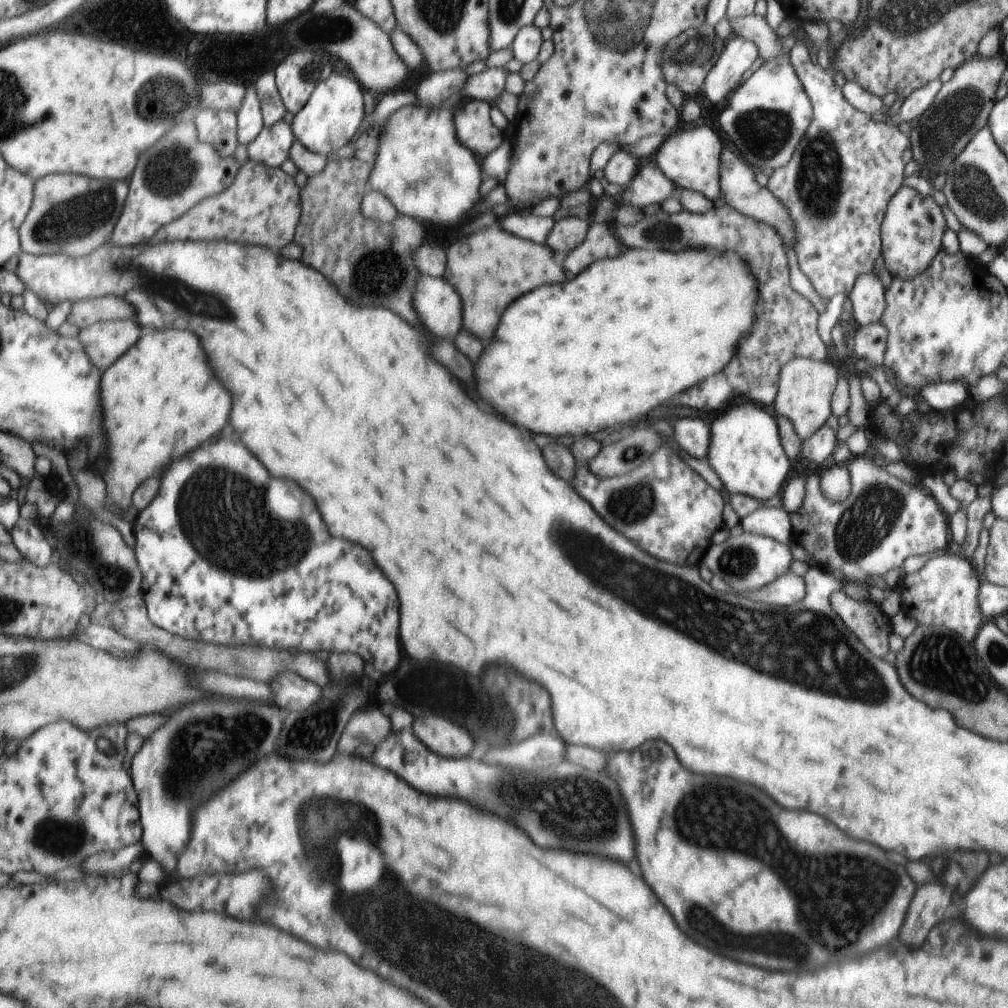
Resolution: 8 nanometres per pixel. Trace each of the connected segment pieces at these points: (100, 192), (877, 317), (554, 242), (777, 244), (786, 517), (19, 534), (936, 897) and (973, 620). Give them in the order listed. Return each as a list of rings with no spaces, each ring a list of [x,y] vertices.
[[[56,174],[41,178],[36,182],[36,206],[22,226],[23,252],[36,256],[64,252],[72,258],[92,254],[94,250],[102,248],[114,234],[129,194],[130,182],[106,182],[76,174]]]
[[[874,272],[858,276],[853,290],[849,292],[849,298],[853,304],[849,316],[854,316],[860,326],[880,323],[882,312],[886,309],[886,298],[882,282]]]
[[[574,216],[562,218],[554,223],[545,245],[552,252],[560,252],[565,256],[582,244],[590,226],[592,226],[591,220],[581,220]]]
[[[728,202],[713,206],[704,214],[694,214],[683,209],[679,213],[668,214],[658,211],[645,214],[634,225],[622,225],[611,221],[611,229],[618,242],[627,248],[648,248],[648,250],[688,250],[688,248],[712,248],[722,252],[738,254],[740,260],[748,264],[754,278],[758,280],[758,320],[748,336],[748,342],[738,348],[738,356],[718,372],[718,376],[706,380],[712,382],[714,392],[706,400],[704,410],[718,412],[718,406],[726,408],[736,398],[748,398],[756,404],[772,408],[775,401],[780,370],[790,360],[807,356],[814,360],[824,360],[828,354],[826,344],[818,336],[818,316],[814,306],[790,288],[790,270],[786,254],[776,230],[762,221],[738,212]]]
[[[760,503],[760,506],[741,519],[739,524],[744,532],[767,536],[786,544],[793,540],[791,517],[782,507],[765,507]]]
[[[19,519],[12,528],[11,536],[20,554],[39,567],[48,566],[56,556],[55,541],[40,531],[40,526],[32,520]]]
[[[924,884],[914,896],[906,916],[906,928],[902,928],[900,940],[914,948],[922,946],[928,932],[944,918],[946,908],[952,904],[952,888],[942,884]]]
[[[942,554],[933,556],[918,572],[907,573],[900,585],[904,611],[920,626],[933,626],[957,632],[964,640],[971,643],[976,639],[984,620],[978,604],[978,590],[983,577],[978,574],[972,560],[960,554]]]

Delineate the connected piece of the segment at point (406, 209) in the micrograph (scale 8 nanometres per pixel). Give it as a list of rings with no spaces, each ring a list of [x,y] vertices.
[[[405,105],[390,114],[377,132],[376,160],[371,164],[367,189],[382,192],[399,214],[442,226],[447,232],[462,226],[470,210],[480,202],[482,170],[473,152],[460,144],[454,124],[454,108],[430,110],[425,107]]]

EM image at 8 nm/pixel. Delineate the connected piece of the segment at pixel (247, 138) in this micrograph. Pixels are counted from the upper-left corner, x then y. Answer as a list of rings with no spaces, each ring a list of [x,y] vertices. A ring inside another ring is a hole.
[[[250,86],[248,96],[239,111],[240,142],[249,147],[262,134],[265,126],[265,114],[257,86]]]

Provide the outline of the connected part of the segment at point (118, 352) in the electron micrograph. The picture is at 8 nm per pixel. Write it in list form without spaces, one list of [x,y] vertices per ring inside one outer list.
[[[134,319],[97,322],[79,335],[90,360],[104,372],[117,363],[142,338],[144,326]]]

